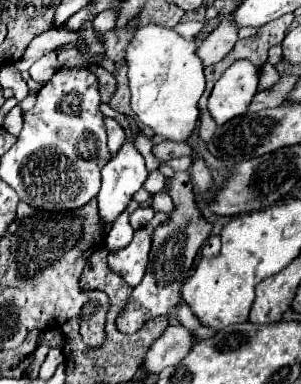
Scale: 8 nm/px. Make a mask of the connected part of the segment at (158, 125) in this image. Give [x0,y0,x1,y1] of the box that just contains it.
[125,25,205,143]

